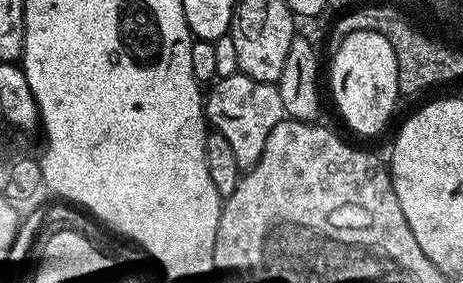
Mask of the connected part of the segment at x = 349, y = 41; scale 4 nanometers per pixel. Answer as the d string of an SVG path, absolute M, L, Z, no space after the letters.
M358 30L339 41L332 56L332 100L340 116L360 136L376 136L388 124L396 99L402 96L398 86L396 51L381 32Z

